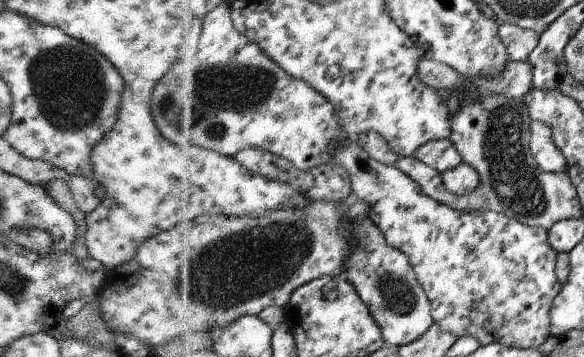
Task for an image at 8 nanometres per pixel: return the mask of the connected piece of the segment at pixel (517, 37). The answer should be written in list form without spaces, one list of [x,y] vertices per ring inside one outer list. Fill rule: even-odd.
[[[502,23],[500,35],[513,61],[527,61],[529,54],[539,44],[540,35],[531,29],[524,29],[511,23]]]

